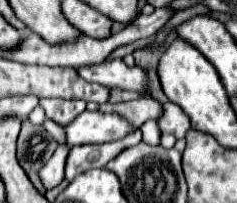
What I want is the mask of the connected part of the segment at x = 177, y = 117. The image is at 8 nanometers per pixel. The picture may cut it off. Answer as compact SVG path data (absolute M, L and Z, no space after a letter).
M165 103L163 107L165 107L165 115L157 121L161 127L161 133L171 133L177 139L183 139L187 135L187 131L191 129L189 115L185 115L185 111L181 111L173 103Z

